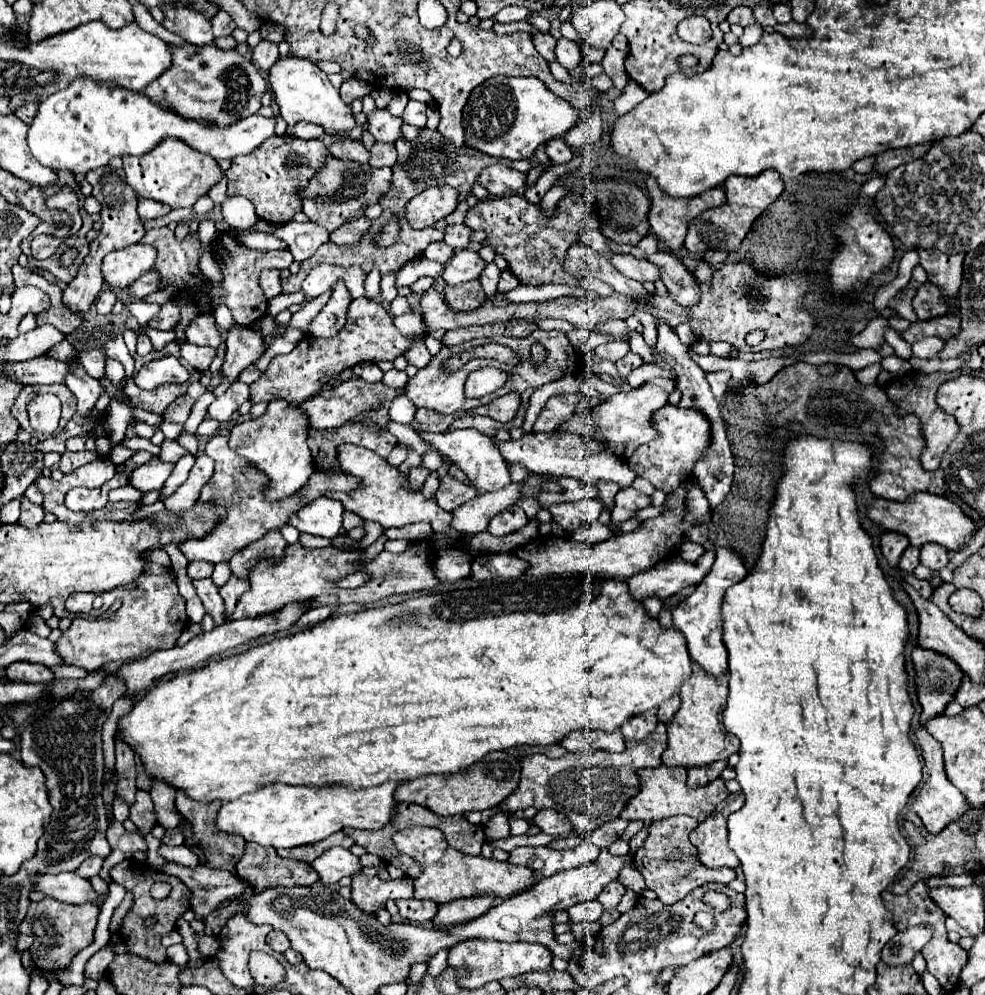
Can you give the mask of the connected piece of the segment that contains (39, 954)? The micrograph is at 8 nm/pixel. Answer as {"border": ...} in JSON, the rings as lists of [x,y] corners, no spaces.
{"border":[[[47,896],[41,902],[31,902],[29,912],[19,926],[19,932],[33,936],[31,956],[33,956],[35,966],[49,970],[49,972],[69,968],[69,964],[77,956],[77,952],[81,952],[85,946],[89,946],[93,942],[97,916],[99,916],[99,906],[95,906],[95,904],[73,906],[73,904],[57,902]]]}

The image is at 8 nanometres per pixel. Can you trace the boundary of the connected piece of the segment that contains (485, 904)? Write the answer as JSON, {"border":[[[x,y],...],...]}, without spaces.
{"border":[[[461,898],[461,900],[453,900],[449,904],[439,906],[435,918],[431,920],[435,926],[455,926],[455,924],[463,924],[469,922],[481,914],[485,914],[491,904],[495,900],[493,898]]]}

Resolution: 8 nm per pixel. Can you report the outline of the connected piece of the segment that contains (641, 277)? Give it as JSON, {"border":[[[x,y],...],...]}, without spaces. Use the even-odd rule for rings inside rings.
{"border":[[[613,254],[611,264],[625,276],[639,280],[639,282],[657,282],[661,278],[661,266],[649,262],[649,260],[639,260],[631,254]]]}

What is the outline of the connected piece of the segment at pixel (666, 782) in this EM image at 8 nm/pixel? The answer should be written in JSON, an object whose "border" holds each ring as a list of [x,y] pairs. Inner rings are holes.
{"border":[[[659,766],[653,770],[639,770],[641,792],[637,794],[637,798],[633,798],[627,804],[621,818],[629,820],[629,822],[631,820],[655,822],[655,820],[665,820],[665,818],[677,816],[677,814],[687,814],[687,816],[703,822],[713,812],[713,808],[729,796],[729,790],[725,788],[725,782],[721,778],[717,778],[715,782],[711,782],[709,786],[703,786],[699,790],[689,790],[685,784],[685,772],[687,770],[683,770],[683,768],[667,768],[667,766]]]}

